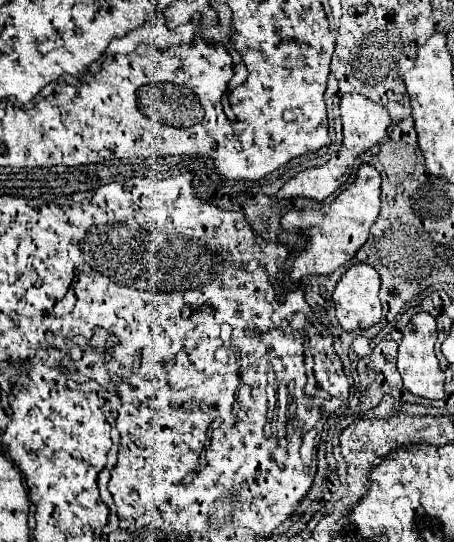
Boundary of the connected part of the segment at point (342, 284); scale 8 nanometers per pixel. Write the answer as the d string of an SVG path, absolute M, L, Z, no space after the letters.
M367 263L351 265L339 279L333 301L341 327L345 331L367 329L381 321L379 273Z

